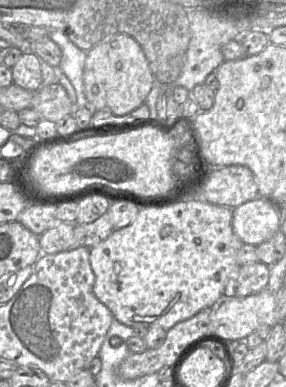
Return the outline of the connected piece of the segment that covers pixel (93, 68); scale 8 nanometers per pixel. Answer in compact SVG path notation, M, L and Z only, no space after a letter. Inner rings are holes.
M115 34L87 52L84 66L84 91L93 110L126 115L144 104L154 85L154 75L138 42L127 34Z

